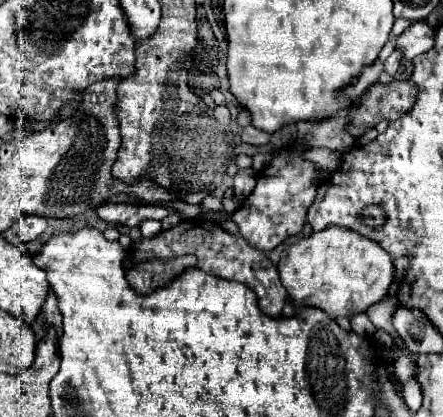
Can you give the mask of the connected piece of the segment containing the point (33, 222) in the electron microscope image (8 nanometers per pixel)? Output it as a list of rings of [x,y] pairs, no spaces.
[[[25,214],[7,232],[3,232],[3,236],[11,244],[23,248],[31,240],[35,240],[39,234],[43,234],[45,228],[47,228],[47,218],[41,218],[41,216],[35,216],[35,214]]]

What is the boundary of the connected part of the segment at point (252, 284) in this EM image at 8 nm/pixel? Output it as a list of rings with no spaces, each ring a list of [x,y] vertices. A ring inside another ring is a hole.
[[[205,218],[183,220],[179,226],[173,226],[153,238],[143,238],[133,244],[133,262],[143,262],[147,258],[175,258],[183,254],[195,254],[199,258],[197,268],[201,268],[203,272],[211,272],[217,278],[237,280],[249,286],[257,294],[259,306],[265,314],[271,314],[271,316],[281,314],[285,298],[287,298],[287,290],[283,288],[279,280],[279,272],[273,266],[273,262],[267,258],[265,252],[249,246],[245,238],[231,236],[229,232],[225,232],[219,224],[211,220],[205,220]]]

